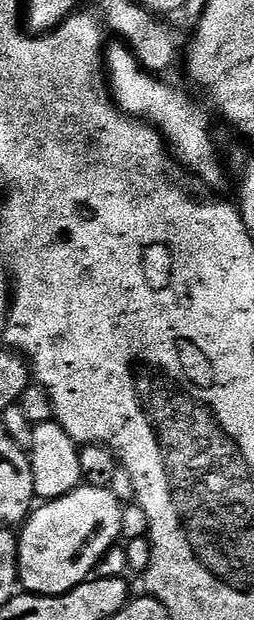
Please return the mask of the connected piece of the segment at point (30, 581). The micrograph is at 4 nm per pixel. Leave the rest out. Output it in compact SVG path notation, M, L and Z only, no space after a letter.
M82 485L63 497L42 502L30 514L17 540L17 573L26 592L64 595L94 574L100 560L121 535L123 503L113 493L107 487Z

